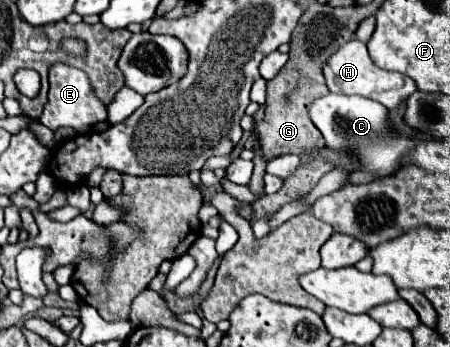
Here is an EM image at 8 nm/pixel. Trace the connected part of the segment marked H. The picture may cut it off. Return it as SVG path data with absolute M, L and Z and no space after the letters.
M353 39L343 43L331 57L329 61L323 65L323 75L325 75L325 85L331 93L343 93L343 95L361 95L367 99L373 99L381 105L385 105L387 109L395 109L399 107L399 103L403 99L407 99L415 89L415 83L411 81L411 77L403 75L403 73L395 73L395 71L385 71L379 69L369 53L365 43Z

